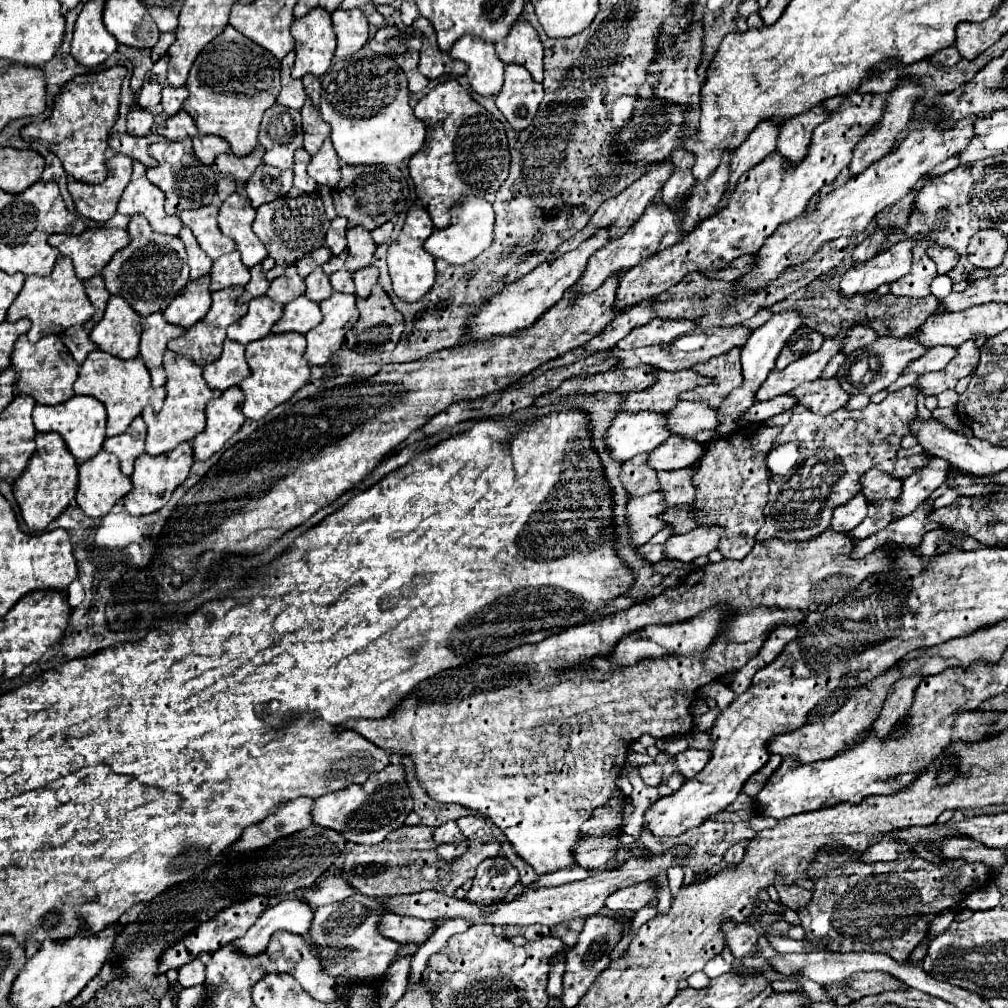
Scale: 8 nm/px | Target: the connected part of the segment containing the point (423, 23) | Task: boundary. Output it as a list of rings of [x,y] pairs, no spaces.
[[[419,16],[415,22],[413,22],[413,28],[421,32],[421,40],[423,40],[423,48],[421,48],[421,60],[419,60],[419,70],[423,76],[427,76],[429,80],[435,80],[443,74],[453,74],[453,58],[439,50],[437,42],[435,42],[435,30],[433,30],[433,24]]]

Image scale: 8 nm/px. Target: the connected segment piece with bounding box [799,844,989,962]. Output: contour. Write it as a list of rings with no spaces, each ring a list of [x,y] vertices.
[[[899,844],[897,850],[899,850],[899,858],[895,862],[877,862],[877,864],[859,862],[857,858],[861,856],[861,852],[847,850],[847,852],[839,852],[839,854],[831,856],[825,850],[821,850],[817,854],[817,864],[813,866],[813,872],[811,872],[813,876],[817,876],[813,898],[811,898],[809,906],[805,906],[799,912],[801,926],[805,930],[803,940],[805,942],[821,942],[825,946],[825,950],[835,950],[835,952],[883,952],[883,954],[889,954],[897,962],[905,962],[909,958],[911,950],[929,932],[931,920],[927,920],[927,916],[945,912],[945,896],[961,894],[967,886],[971,886],[971,880],[973,882],[987,882],[989,880],[989,868],[983,866],[981,862],[961,864],[957,868],[957,874],[959,874],[961,880],[955,880],[955,884],[951,884],[947,888],[947,884],[943,884],[943,878],[951,870],[955,870],[955,866],[951,866],[951,864],[943,864],[943,866],[929,864],[927,860],[909,852],[909,848],[903,846],[903,844]]]

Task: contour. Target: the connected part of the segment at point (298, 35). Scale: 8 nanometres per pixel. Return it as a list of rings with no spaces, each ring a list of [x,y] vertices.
[[[313,8],[307,16],[297,18],[291,26],[295,38],[295,66],[293,78],[303,78],[305,74],[321,76],[329,70],[331,58],[335,54],[335,30],[331,24],[331,14],[323,8]]]

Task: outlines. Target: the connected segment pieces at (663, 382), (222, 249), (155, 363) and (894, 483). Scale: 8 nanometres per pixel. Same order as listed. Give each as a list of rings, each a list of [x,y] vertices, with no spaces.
[[[693,370],[681,372],[659,372],[657,382],[643,392],[627,394],[619,412],[669,412],[677,402],[679,394],[693,390],[695,386],[709,384],[709,378],[701,378]]]
[[[203,206],[197,210],[183,210],[177,214],[185,226],[189,226],[209,258],[219,258],[235,250],[235,242],[221,234],[217,224],[217,206]]]
[[[161,312],[149,314],[143,318],[143,336],[139,356],[143,358],[147,370],[151,372],[153,386],[165,386],[165,370],[163,370],[163,352],[167,350],[167,342],[179,338],[185,328],[169,324]]]
[[[871,468],[863,478],[861,478],[861,492],[869,502],[875,500],[895,500],[901,494],[901,480],[893,478],[891,474],[881,472],[879,468]]]

